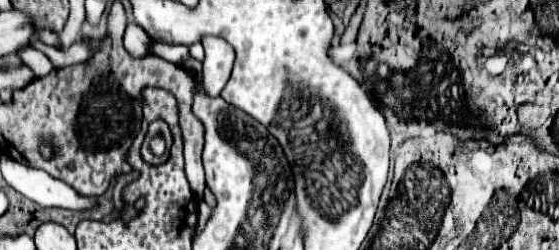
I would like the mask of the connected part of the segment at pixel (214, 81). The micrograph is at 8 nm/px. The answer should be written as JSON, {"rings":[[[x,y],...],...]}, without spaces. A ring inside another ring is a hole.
{"rings":[[[213,36],[202,37],[204,47],[204,89],[210,97],[218,97],[220,91],[226,85],[226,79],[230,77],[232,63],[234,63],[234,51],[224,39],[214,39]]]}

